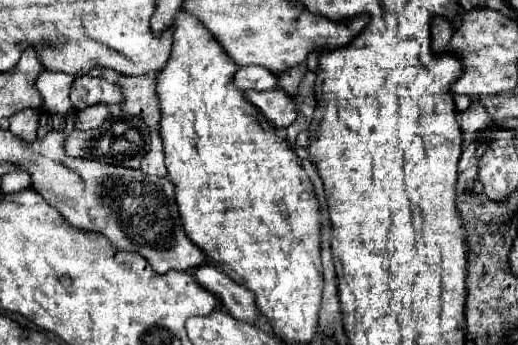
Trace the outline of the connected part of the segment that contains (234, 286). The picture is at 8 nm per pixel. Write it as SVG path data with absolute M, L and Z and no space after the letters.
M208 264L200 266L198 270L192 270L192 276L198 280L198 284L202 284L206 290L210 290L222 300L222 306L226 308L228 314L232 314L232 318L250 324L258 320L260 312L256 308L254 294L246 290L246 286L234 282L216 266L208 266Z

